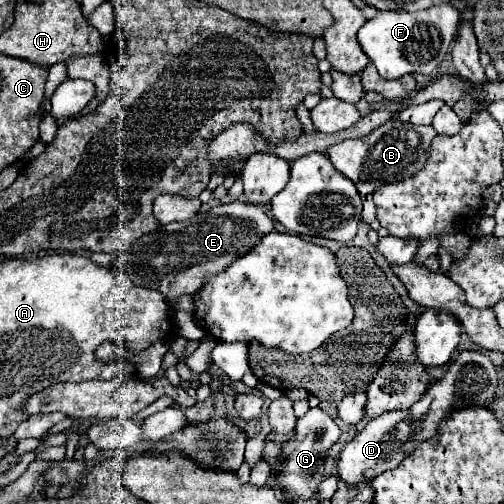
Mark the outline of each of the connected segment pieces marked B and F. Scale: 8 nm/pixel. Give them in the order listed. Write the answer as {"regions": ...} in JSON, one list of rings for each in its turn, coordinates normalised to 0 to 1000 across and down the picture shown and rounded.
{"regions":[[[[790,234],[770,238],[738,266],[714,278],[683,278],[647,298],[647,310],[659,317],[659,329],[702,361],[718,389],[738,385],[746,373],[786,361],[794,353],[825,345],[849,317],[849,294],[865,270],[857,250],[825,250],[798,242]]],[[[873,8],[833,24],[750,24],[750,32],[710,60],[710,83],[758,155],[782,159],[825,143],[857,147],[889,107],[909,63],[909,48],[913,24],[897,8]]]]}

